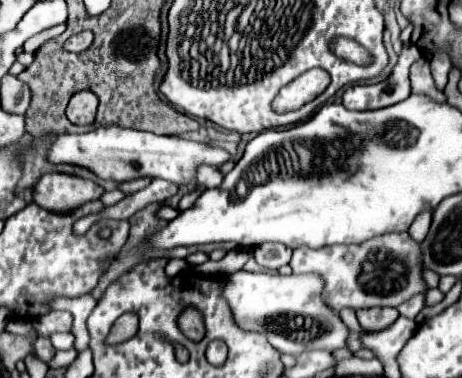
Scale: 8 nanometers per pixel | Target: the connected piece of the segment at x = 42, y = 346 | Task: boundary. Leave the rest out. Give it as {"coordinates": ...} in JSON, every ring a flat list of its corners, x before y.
{"coordinates":[[39,336,37,338,37,342,33,344,33,350,37,352,37,356,45,362,51,354,55,354,55,348,51,346,51,342,49,342,49,338,43,338,43,336]]}

